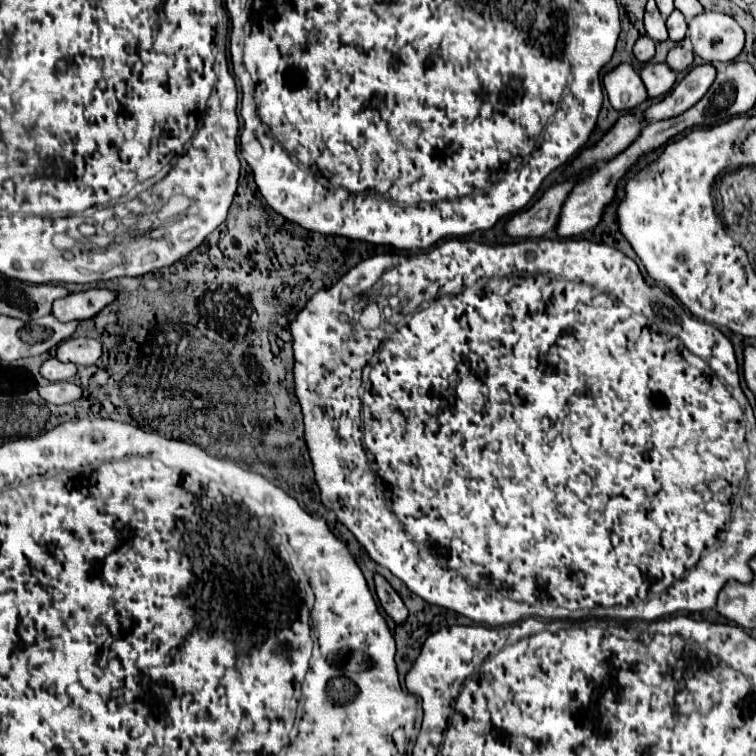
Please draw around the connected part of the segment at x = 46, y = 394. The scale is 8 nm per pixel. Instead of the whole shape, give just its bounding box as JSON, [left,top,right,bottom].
[39,382,81,404]

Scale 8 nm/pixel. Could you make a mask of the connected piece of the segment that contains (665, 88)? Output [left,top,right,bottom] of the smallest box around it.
[639,64,675,98]

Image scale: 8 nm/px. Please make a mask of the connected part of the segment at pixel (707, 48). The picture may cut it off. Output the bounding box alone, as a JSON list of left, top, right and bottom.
[689,12,743,62]

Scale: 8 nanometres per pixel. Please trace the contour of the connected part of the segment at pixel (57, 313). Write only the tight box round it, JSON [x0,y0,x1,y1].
[51,288,115,322]

